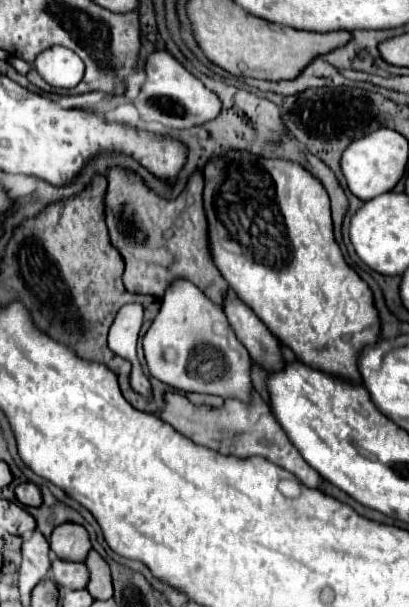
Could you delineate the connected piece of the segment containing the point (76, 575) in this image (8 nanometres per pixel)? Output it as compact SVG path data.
M54 560L52 562L52 572L54 572L54 580L60 586L66 586L70 590L80 590L86 588L90 574L88 568L84 564L78 562L64 562L64 560Z

